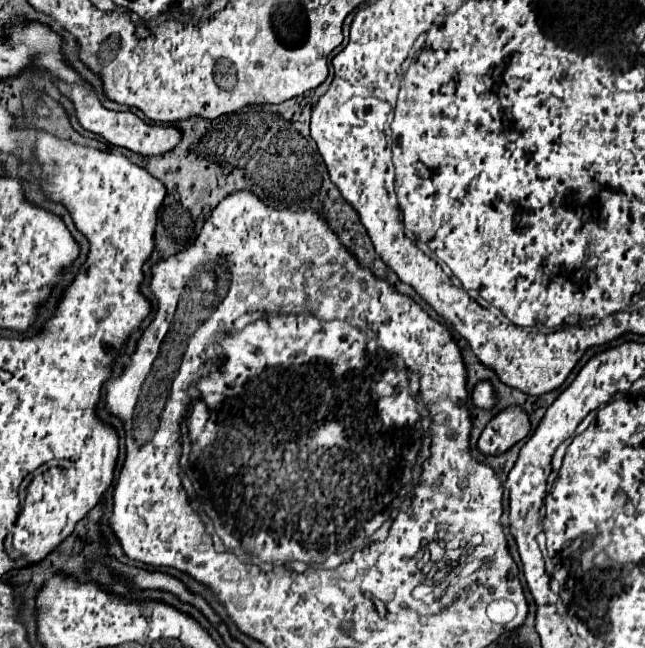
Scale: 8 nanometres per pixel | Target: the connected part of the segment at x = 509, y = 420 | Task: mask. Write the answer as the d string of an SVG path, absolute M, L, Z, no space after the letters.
M508 407L486 425L478 439L478 449L484 455L502 455L514 443L524 439L528 431L530 431L528 415L520 407Z

